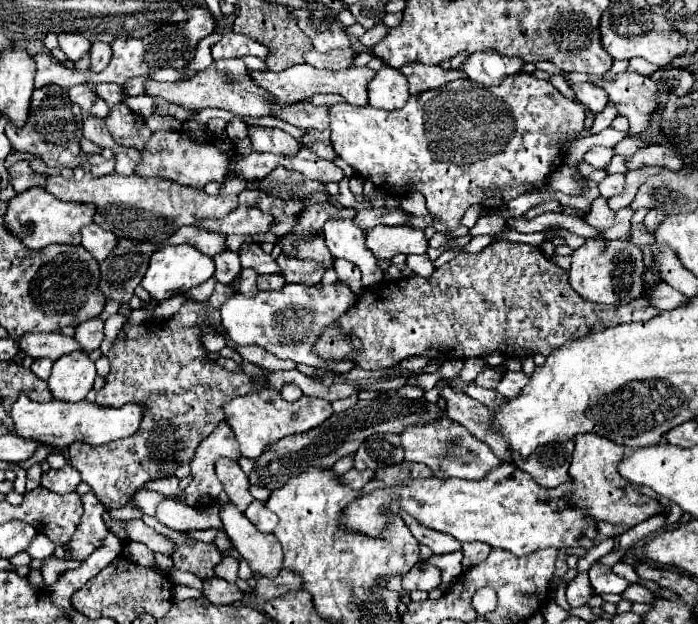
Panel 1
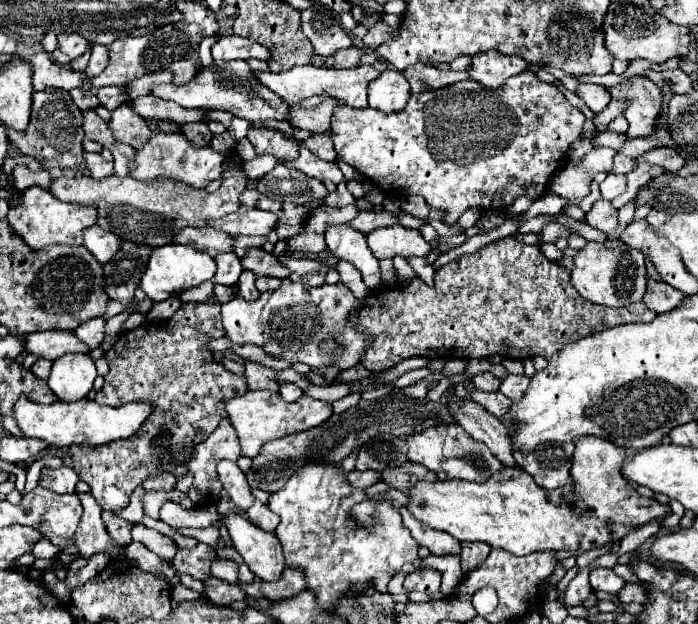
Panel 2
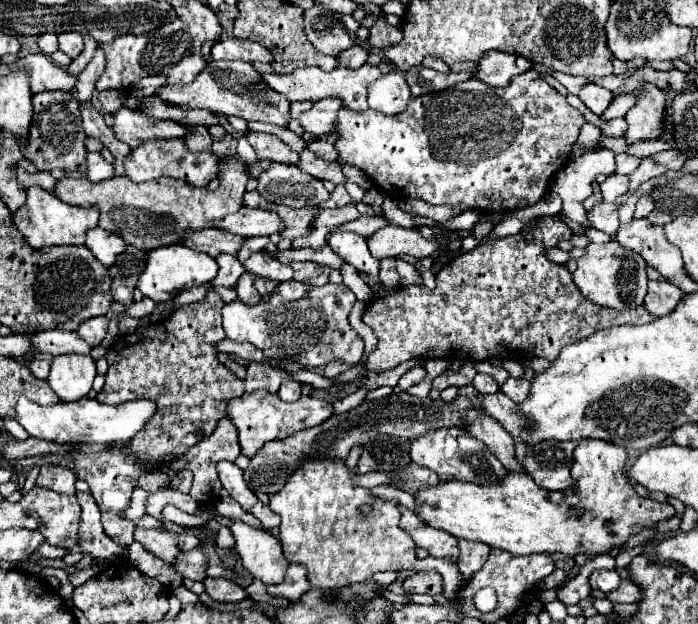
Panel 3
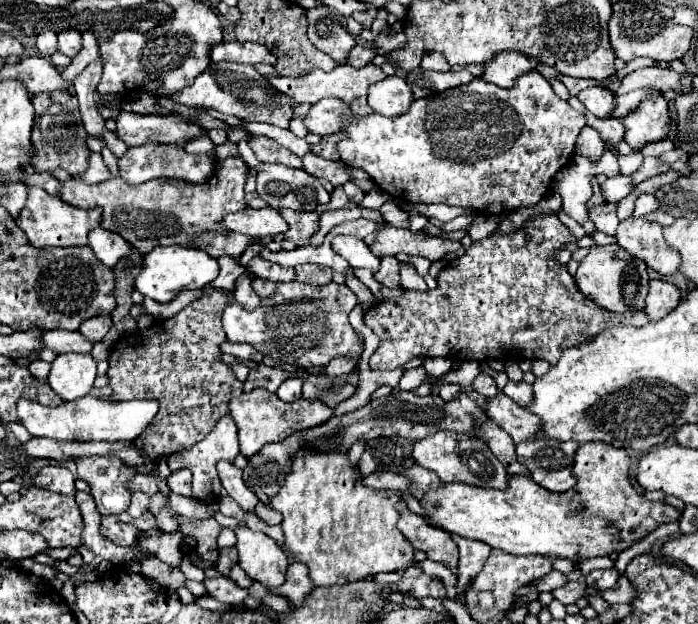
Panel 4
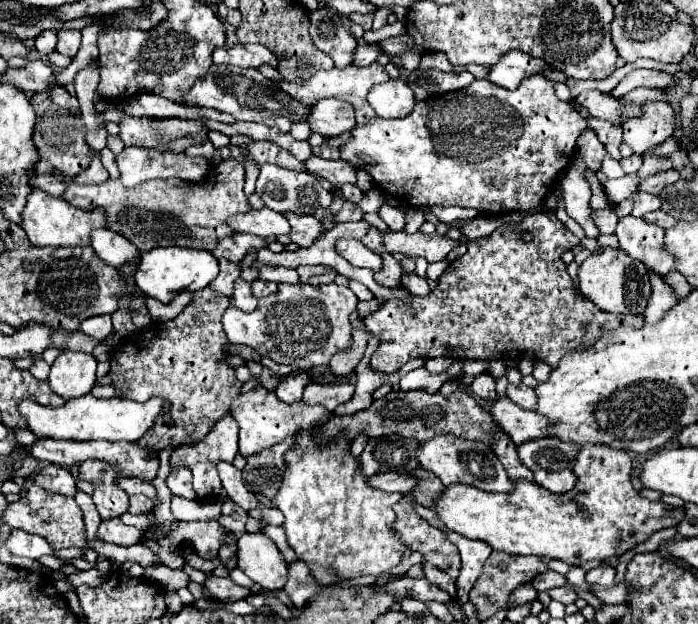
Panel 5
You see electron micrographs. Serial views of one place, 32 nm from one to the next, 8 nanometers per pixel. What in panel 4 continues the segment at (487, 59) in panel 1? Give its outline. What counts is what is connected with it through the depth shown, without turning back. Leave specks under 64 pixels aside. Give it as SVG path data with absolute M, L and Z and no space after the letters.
M504 52L500 56L496 56L496 60L492 60L492 64L484 66L484 80L500 86L500 88L512 88L514 82L536 70L540 64L540 60L524 56L522 52Z

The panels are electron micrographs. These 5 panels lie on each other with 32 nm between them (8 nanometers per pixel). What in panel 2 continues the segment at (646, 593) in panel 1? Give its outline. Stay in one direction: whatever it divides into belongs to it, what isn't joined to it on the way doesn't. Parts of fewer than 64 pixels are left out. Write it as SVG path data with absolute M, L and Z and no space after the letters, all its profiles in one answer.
M626 582L626 584L624 584L624 590L616 592L614 596L618 598L618 602L626 602L626 604L638 602L638 604L640 604L640 602L646 600L646 590L644 590L644 586L640 586L640 584Z

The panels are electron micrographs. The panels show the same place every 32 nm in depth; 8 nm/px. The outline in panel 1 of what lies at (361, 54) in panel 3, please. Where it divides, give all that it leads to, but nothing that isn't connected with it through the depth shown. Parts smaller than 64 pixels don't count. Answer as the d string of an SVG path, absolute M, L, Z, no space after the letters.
M346 48L346 50L336 50L336 52L328 52L328 54L318 54L318 52L310 52L310 56L306 58L308 64L316 66L316 68L330 68L330 70L338 70L338 68L348 68L352 66L354 58L360 52L356 52L354 48Z

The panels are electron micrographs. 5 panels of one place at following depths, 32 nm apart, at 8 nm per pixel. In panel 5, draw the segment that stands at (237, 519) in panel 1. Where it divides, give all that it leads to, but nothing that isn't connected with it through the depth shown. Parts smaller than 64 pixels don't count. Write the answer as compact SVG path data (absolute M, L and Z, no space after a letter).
M262 532L240 536L238 568L268 592L282 590L288 576L284 556L276 548L276 544Z

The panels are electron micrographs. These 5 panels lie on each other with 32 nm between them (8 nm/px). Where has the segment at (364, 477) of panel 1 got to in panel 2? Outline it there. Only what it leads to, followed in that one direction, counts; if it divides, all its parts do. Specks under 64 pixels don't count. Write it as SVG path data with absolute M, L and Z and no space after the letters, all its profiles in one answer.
M354 470L354 472L348 472L348 480L356 488L368 488L368 486L380 482L382 474L380 472L358 472L358 470Z

